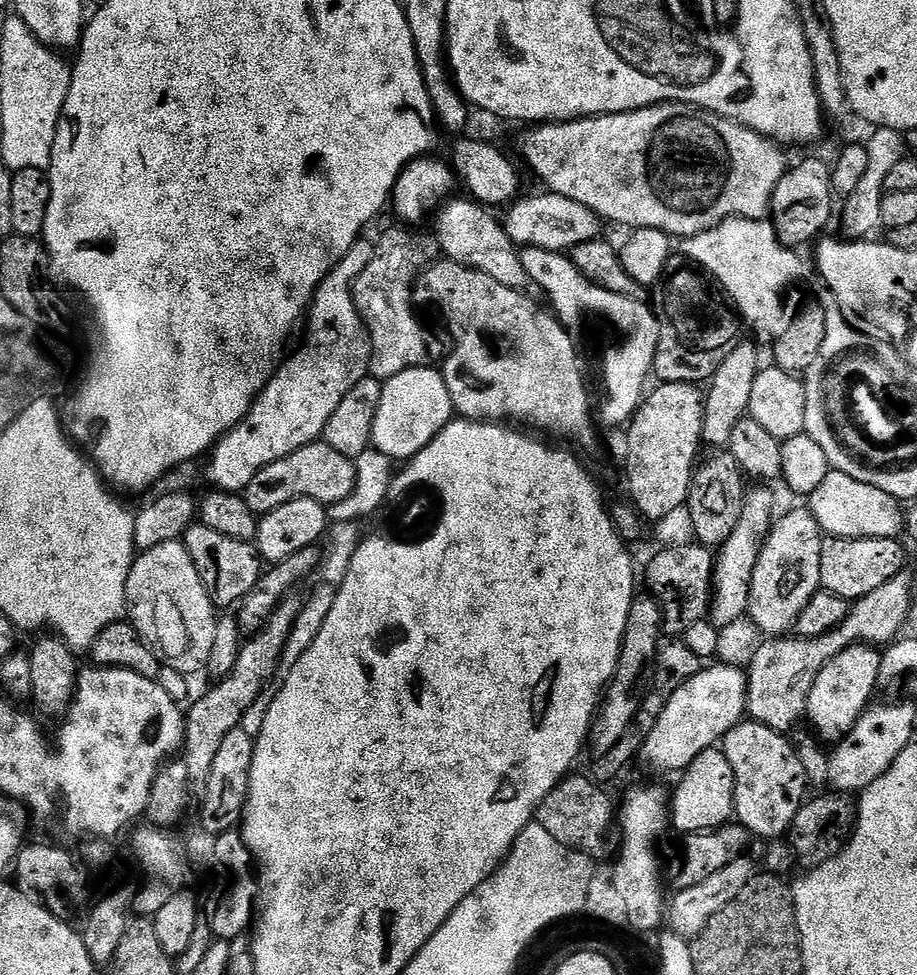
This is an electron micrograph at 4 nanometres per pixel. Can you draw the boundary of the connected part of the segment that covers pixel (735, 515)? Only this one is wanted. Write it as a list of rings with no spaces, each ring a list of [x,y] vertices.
[[[727,450],[717,451],[704,465],[695,469],[692,477],[692,488],[688,491],[688,516],[693,519],[695,539],[699,543],[713,549],[734,534],[734,526],[738,526],[738,518],[742,518],[744,494],[746,491],[746,473],[741,470],[740,463]]]

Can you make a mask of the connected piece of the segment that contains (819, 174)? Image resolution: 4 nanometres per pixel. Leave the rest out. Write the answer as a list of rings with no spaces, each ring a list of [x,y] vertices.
[[[808,158],[797,165],[795,163],[792,167],[789,167],[779,180],[778,186],[775,187],[770,206],[770,216],[779,240],[788,247],[799,248],[798,246],[808,243],[812,238],[813,240],[817,239],[825,231],[823,228],[829,222],[831,216],[833,219],[832,200],[834,201],[832,170],[828,162],[825,163],[820,158]]]

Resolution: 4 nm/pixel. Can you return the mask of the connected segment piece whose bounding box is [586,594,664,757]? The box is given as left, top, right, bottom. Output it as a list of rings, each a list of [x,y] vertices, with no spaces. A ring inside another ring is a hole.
[[[640,594],[635,597],[630,606],[630,614],[626,618],[626,630],[620,643],[620,661],[612,675],[612,683],[604,689],[600,707],[592,722],[592,730],[588,734],[587,747],[592,748],[593,757],[601,756],[610,751],[626,734],[626,730],[636,719],[637,712],[642,708],[642,691],[640,692],[640,679],[644,676],[644,667],[655,665],[656,651],[662,639],[664,615],[656,597],[651,594]]]

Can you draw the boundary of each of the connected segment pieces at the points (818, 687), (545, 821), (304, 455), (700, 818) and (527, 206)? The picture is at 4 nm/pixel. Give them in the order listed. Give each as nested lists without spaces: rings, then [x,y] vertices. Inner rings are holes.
[[[855,644],[842,650],[842,654],[830,658],[830,662],[826,662],[822,670],[818,670],[818,678],[814,678],[814,686],[810,686],[806,720],[816,727],[817,734],[828,746],[844,740],[860,715],[873,703],[876,683],[881,683],[882,680],[880,658],[881,653],[875,647]]]
[[[569,774],[560,781],[550,794],[546,794],[534,817],[535,823],[558,838],[562,846],[582,852],[589,858],[597,858],[614,844],[614,800],[607,796],[605,789],[587,775]]]
[[[317,442],[294,450],[294,454],[286,454],[286,458],[278,458],[278,462],[270,462],[270,466],[262,466],[262,470],[258,470],[258,474],[254,474],[254,478],[250,478],[242,495],[244,501],[250,506],[250,510],[254,510],[257,514],[263,514],[286,502],[294,502],[298,496],[314,498],[319,504],[329,506],[342,502],[354,488],[355,463],[353,457],[338,454],[338,450],[334,450],[330,445]]]
[[[707,748],[690,762],[690,766],[684,769],[679,777],[680,785],[670,796],[670,824],[677,828],[680,834],[709,832],[712,829],[721,828],[733,819],[736,807],[734,806],[734,770],[730,762],[726,762],[726,754],[719,748]]]
[[[547,190],[541,191],[541,193],[541,196],[528,196],[525,200],[523,198],[517,199],[505,211],[509,212],[502,216],[504,233],[512,239],[513,244],[520,248],[541,248],[551,252],[567,253],[569,251],[568,248],[576,250],[581,246],[587,246],[590,241],[597,239],[601,235],[600,227],[602,227],[602,221],[600,217],[586,206],[582,206],[582,202],[574,202],[570,198],[562,198],[556,192]]]

